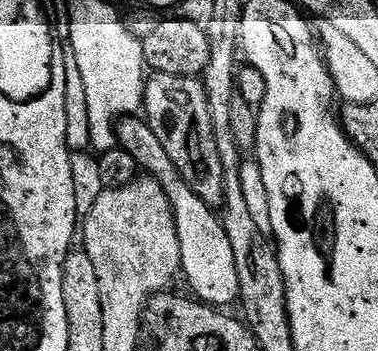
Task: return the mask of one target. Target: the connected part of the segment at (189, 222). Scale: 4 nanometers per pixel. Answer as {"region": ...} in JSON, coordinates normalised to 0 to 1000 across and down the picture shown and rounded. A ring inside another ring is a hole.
{"region":[[[378,333],[320,339],[307,353],[307,402],[323,427],[344,436],[344,447],[354,447],[362,479],[413,510],[429,527],[439,561],[450,561],[450,584],[460,607],[460,630],[471,652],[471,687],[476,689],[476,766],[481,795],[497,803],[500,823],[495,821],[495,826],[529,860],[548,863],[553,875],[611,877],[611,863],[622,866],[632,855],[635,815],[630,812],[630,766],[619,755],[619,707],[608,701],[608,675],[598,675],[598,652],[585,615],[563,593],[550,590],[545,573],[534,573],[534,561],[524,561],[524,550],[513,550],[513,538],[503,538],[503,527],[492,527],[481,493],[471,493],[471,481],[460,481],[460,459],[450,459],[439,425],[429,425],[429,402],[418,402],[418,390],[407,382],[407,368],[397,368],[389,339]]]}

